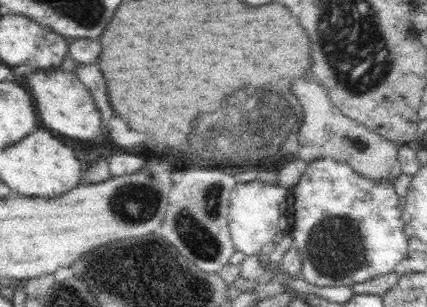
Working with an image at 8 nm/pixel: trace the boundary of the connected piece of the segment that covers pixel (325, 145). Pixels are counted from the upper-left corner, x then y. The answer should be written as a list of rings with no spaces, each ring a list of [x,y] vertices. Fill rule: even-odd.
[[[297,78],[291,84],[293,94],[301,102],[305,118],[297,132],[296,156],[306,163],[329,156],[347,163],[361,176],[369,180],[390,180],[402,173],[398,159],[398,144],[381,136],[378,132],[344,116],[332,103],[327,91],[311,78]]]

